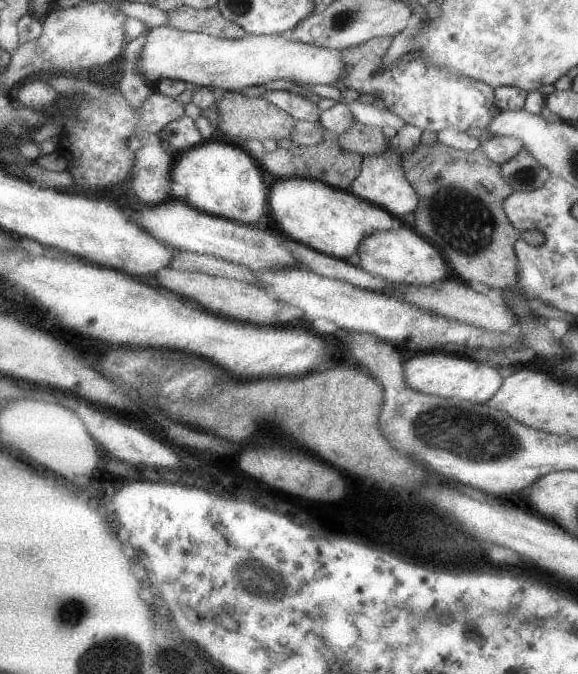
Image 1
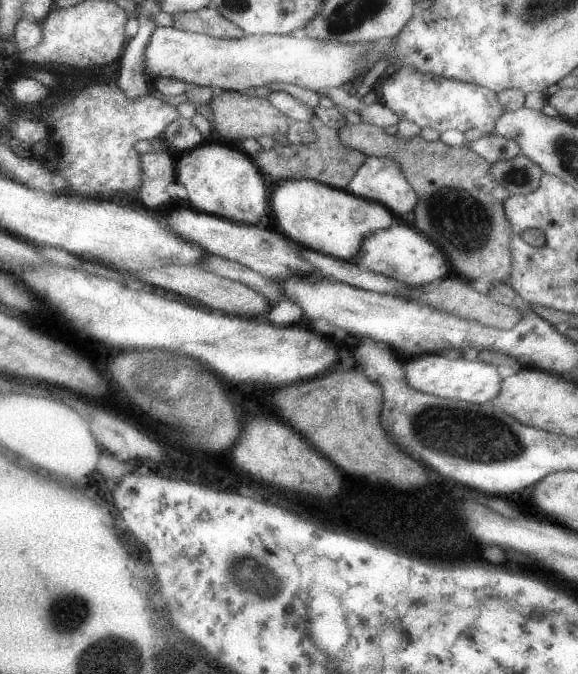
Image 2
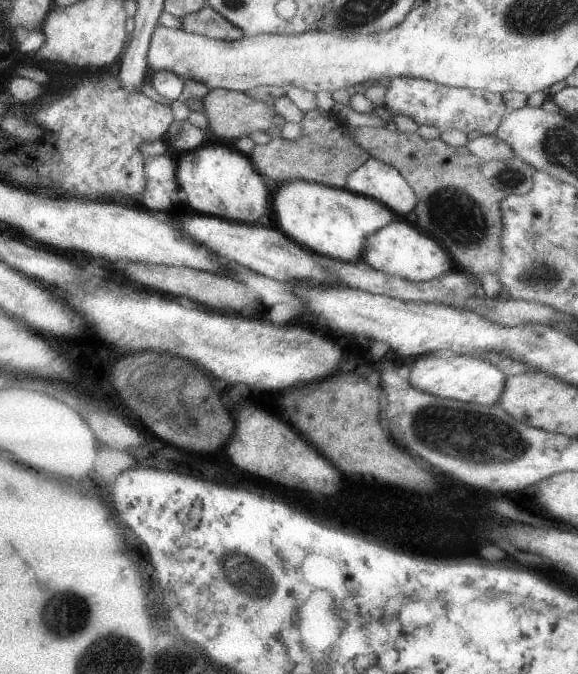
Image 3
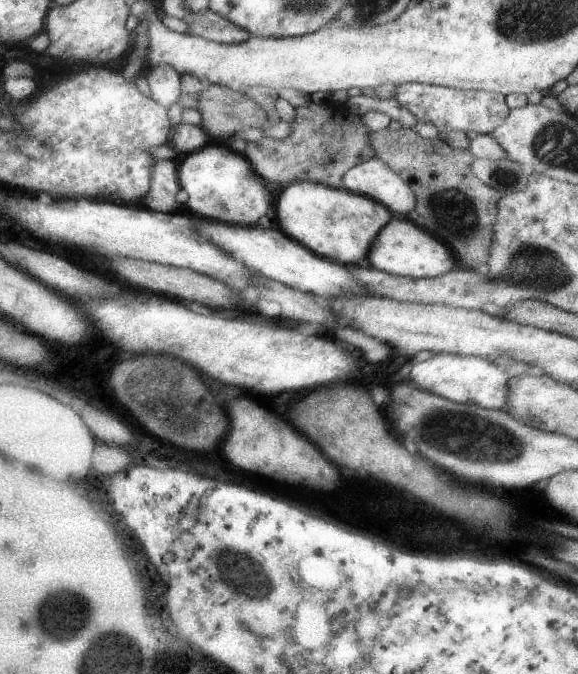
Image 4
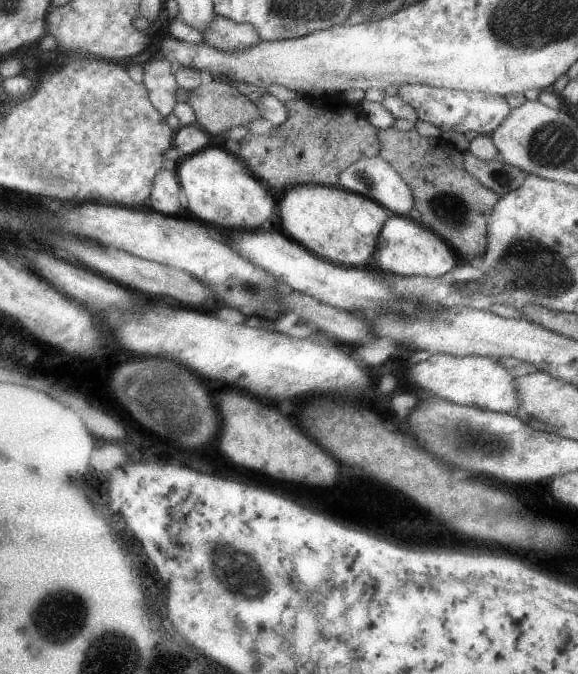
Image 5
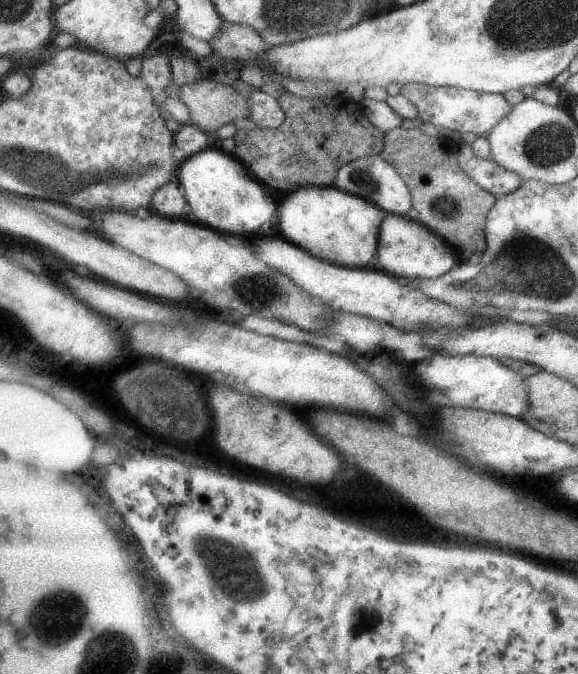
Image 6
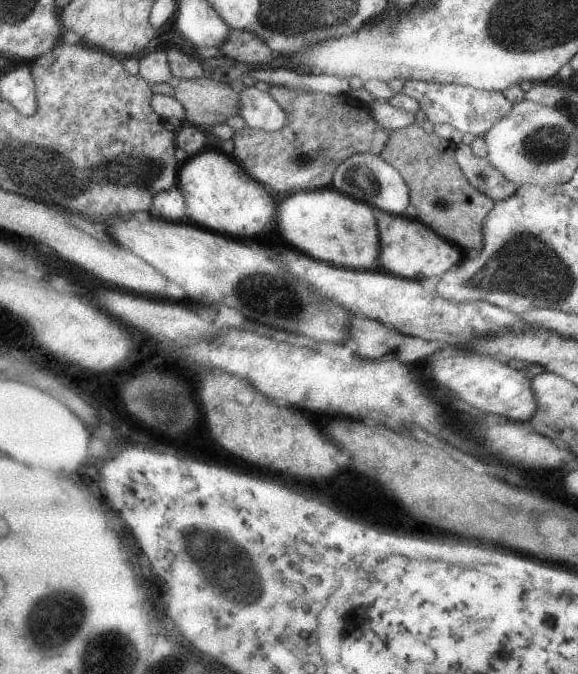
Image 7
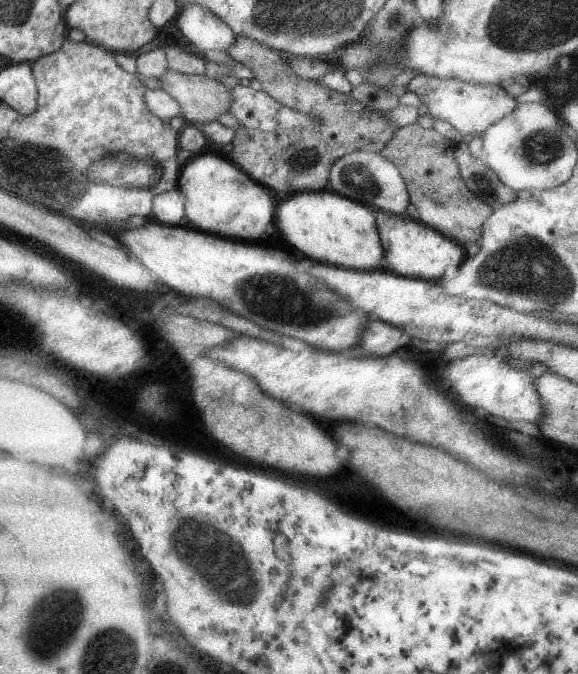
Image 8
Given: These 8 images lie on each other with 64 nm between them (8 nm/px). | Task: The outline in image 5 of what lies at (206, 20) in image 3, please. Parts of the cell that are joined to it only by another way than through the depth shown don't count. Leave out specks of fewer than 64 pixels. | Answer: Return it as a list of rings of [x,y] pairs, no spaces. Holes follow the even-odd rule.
[[[221,15],[211,22],[209,30],[203,36],[211,46],[225,52],[245,50],[262,40],[257,28],[252,24],[238,23]]]

